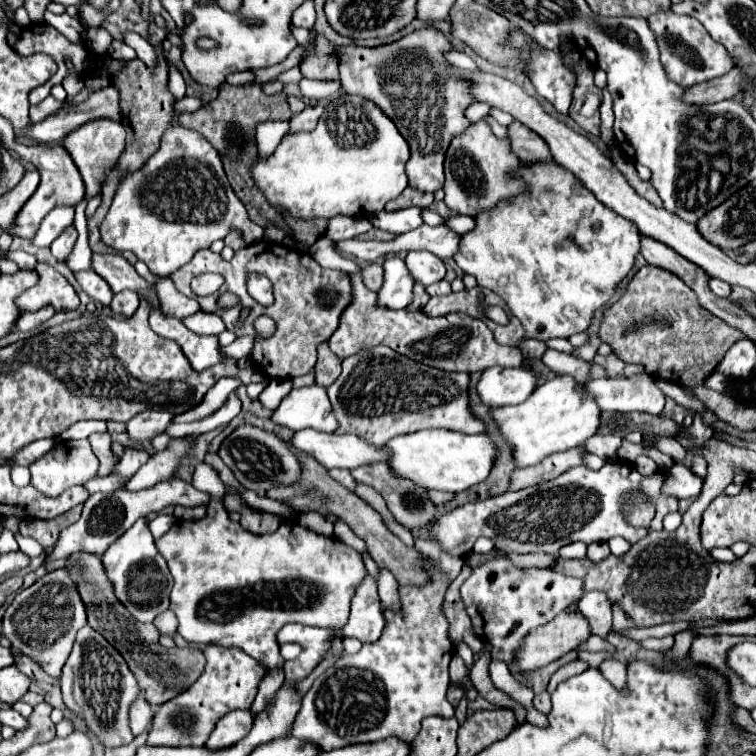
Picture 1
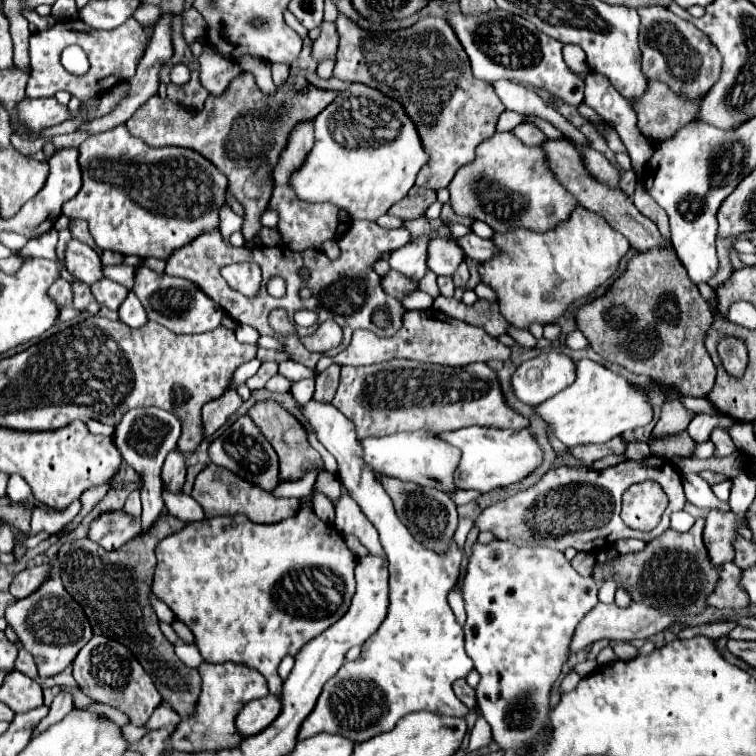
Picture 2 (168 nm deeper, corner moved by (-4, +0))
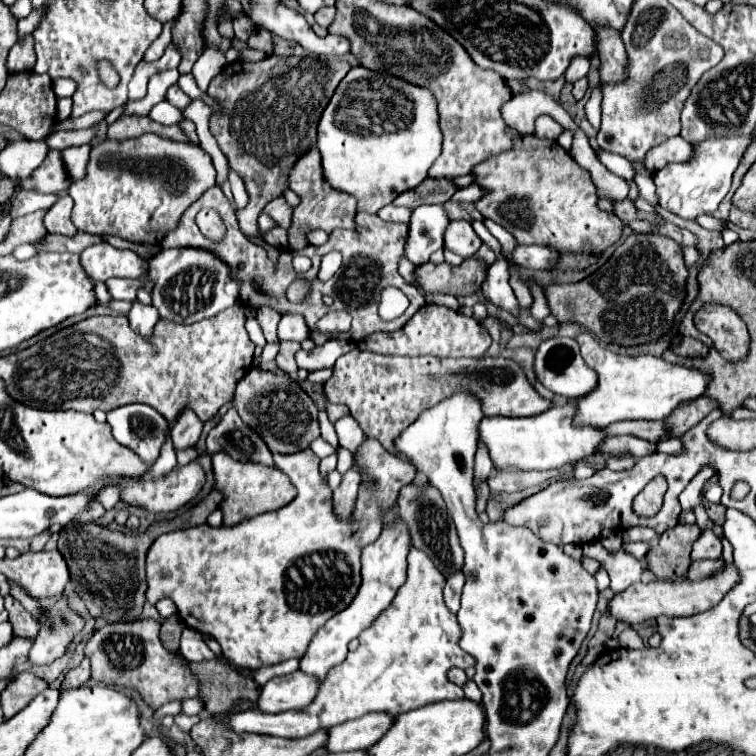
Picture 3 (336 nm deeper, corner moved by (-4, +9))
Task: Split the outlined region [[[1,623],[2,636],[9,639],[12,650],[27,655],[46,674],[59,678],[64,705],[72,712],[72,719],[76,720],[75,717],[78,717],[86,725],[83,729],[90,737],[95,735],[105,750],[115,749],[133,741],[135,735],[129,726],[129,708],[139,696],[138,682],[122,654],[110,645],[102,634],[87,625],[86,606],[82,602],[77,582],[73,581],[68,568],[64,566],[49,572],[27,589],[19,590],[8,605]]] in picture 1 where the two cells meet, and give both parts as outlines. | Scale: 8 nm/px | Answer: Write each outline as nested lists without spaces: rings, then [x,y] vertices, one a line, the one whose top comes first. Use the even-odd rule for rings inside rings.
[[[65,566],[49,572],[27,589],[19,590],[1,619],[2,636],[9,639],[12,650],[27,655],[46,674],[61,676],[63,666],[73,648],[77,632],[87,625],[86,606],[82,602],[77,582]]]
[[[90,625],[82,626],[77,632],[73,648],[62,668],[59,680],[63,702],[72,712],[72,719],[76,720],[75,717],[78,717],[86,725],[86,728],[83,727],[84,731],[90,737],[95,735],[105,750],[115,749],[133,741],[135,735],[129,726],[129,708],[130,704],[139,696],[138,682],[136,682],[134,674],[130,672],[126,660],[122,658],[122,654]]]

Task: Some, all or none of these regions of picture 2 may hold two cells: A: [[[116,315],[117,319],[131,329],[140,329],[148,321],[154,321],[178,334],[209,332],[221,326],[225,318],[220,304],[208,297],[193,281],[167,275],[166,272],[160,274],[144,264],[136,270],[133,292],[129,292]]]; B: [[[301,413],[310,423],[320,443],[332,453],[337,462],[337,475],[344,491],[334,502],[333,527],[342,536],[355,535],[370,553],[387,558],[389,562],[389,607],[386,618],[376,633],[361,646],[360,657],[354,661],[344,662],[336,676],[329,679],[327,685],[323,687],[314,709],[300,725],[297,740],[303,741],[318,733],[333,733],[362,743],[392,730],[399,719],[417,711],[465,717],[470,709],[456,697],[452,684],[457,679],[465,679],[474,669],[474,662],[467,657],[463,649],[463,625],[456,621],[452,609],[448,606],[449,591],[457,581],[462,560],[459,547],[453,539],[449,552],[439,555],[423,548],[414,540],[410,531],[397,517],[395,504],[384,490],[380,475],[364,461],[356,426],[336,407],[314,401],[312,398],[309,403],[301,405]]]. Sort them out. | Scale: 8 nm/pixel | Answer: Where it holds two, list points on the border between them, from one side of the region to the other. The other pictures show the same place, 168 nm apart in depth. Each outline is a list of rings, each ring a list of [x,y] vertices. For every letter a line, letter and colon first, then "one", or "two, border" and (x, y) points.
A: two, border (133, 291), (143, 306), (149, 320)
B: two, border (344, 490), (377, 531), (381, 548), (386, 557)

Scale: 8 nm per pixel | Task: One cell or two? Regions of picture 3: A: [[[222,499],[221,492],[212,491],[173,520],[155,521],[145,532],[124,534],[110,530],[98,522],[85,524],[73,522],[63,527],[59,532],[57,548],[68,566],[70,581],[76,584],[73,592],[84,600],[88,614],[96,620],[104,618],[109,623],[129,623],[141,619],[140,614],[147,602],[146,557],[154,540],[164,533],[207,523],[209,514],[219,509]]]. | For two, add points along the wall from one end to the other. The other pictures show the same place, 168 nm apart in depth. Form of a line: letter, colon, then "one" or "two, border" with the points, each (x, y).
A: one

